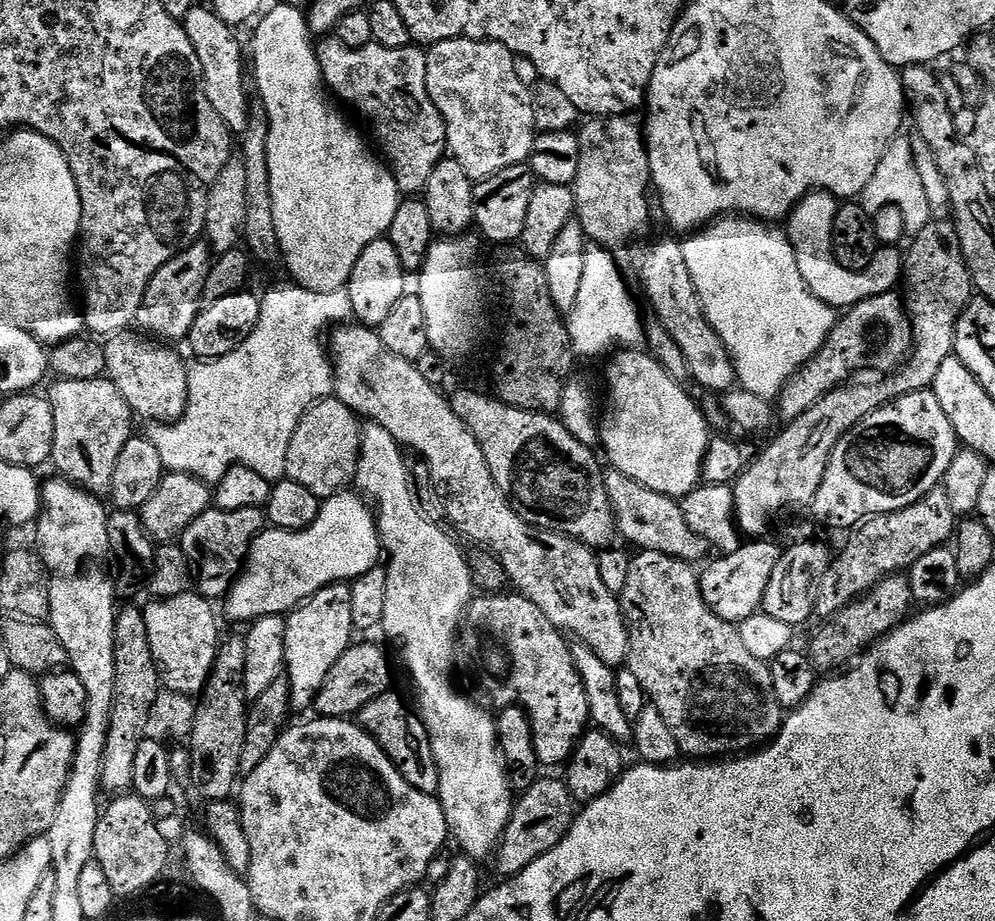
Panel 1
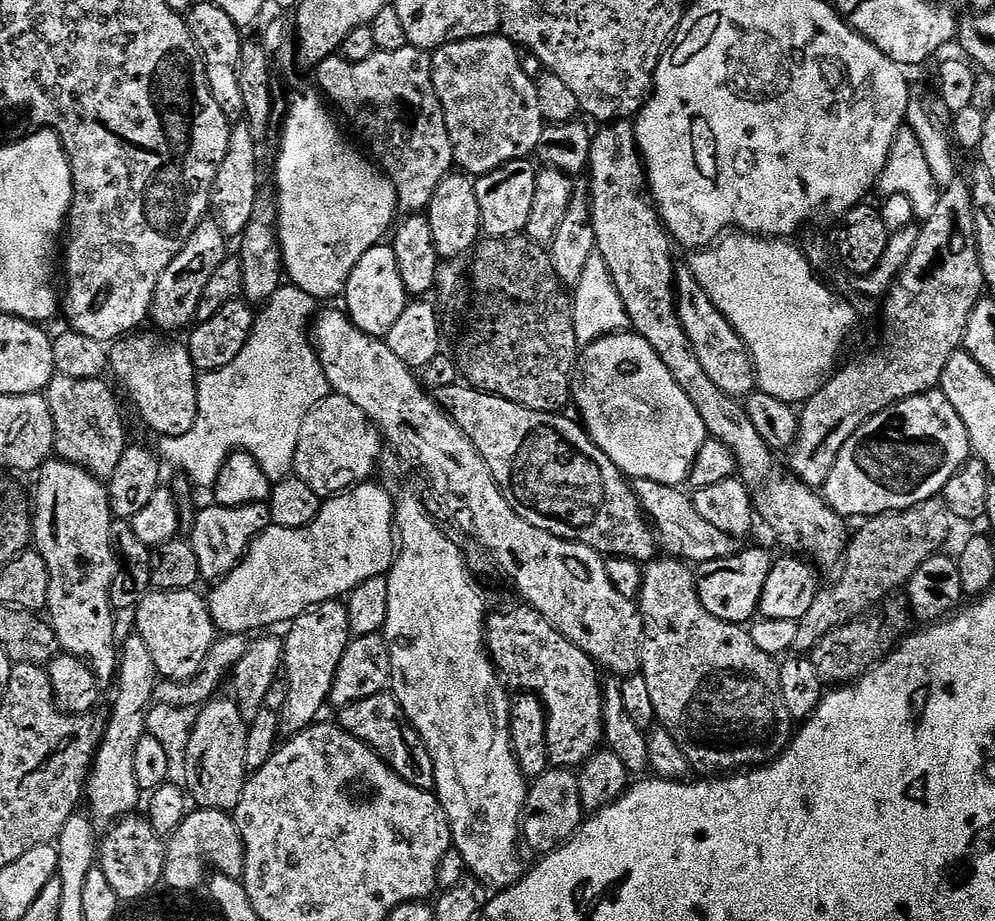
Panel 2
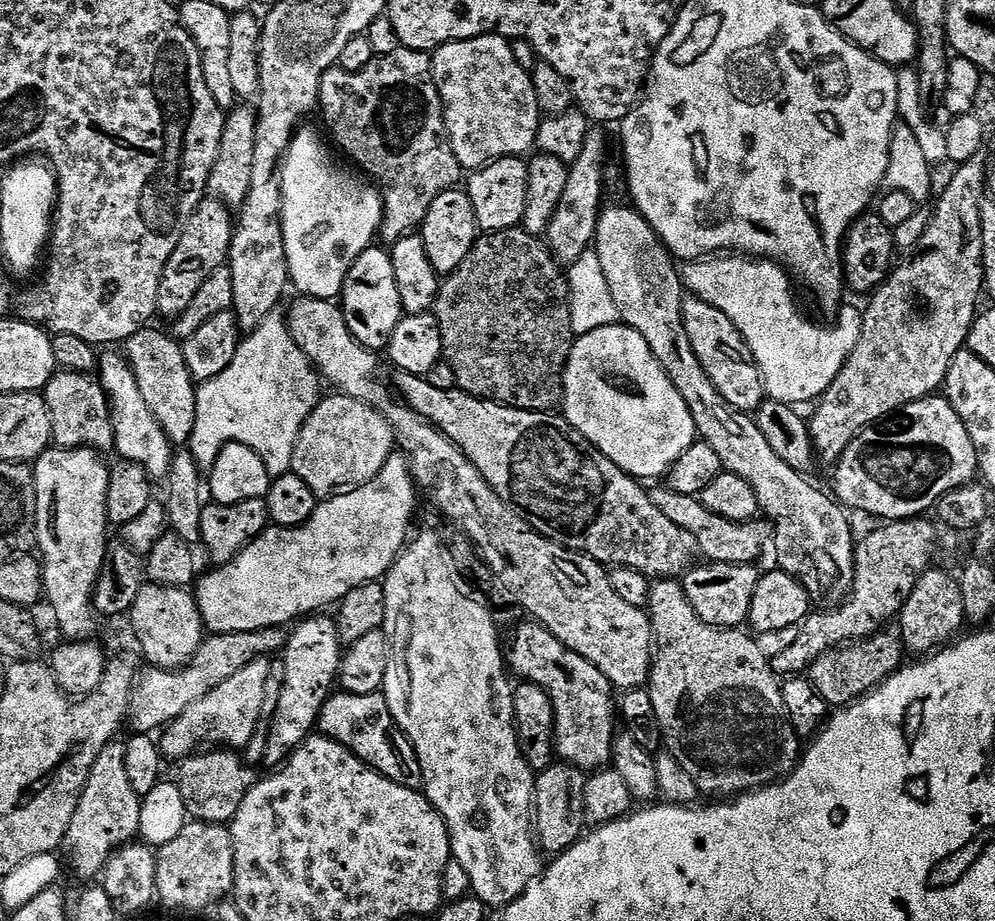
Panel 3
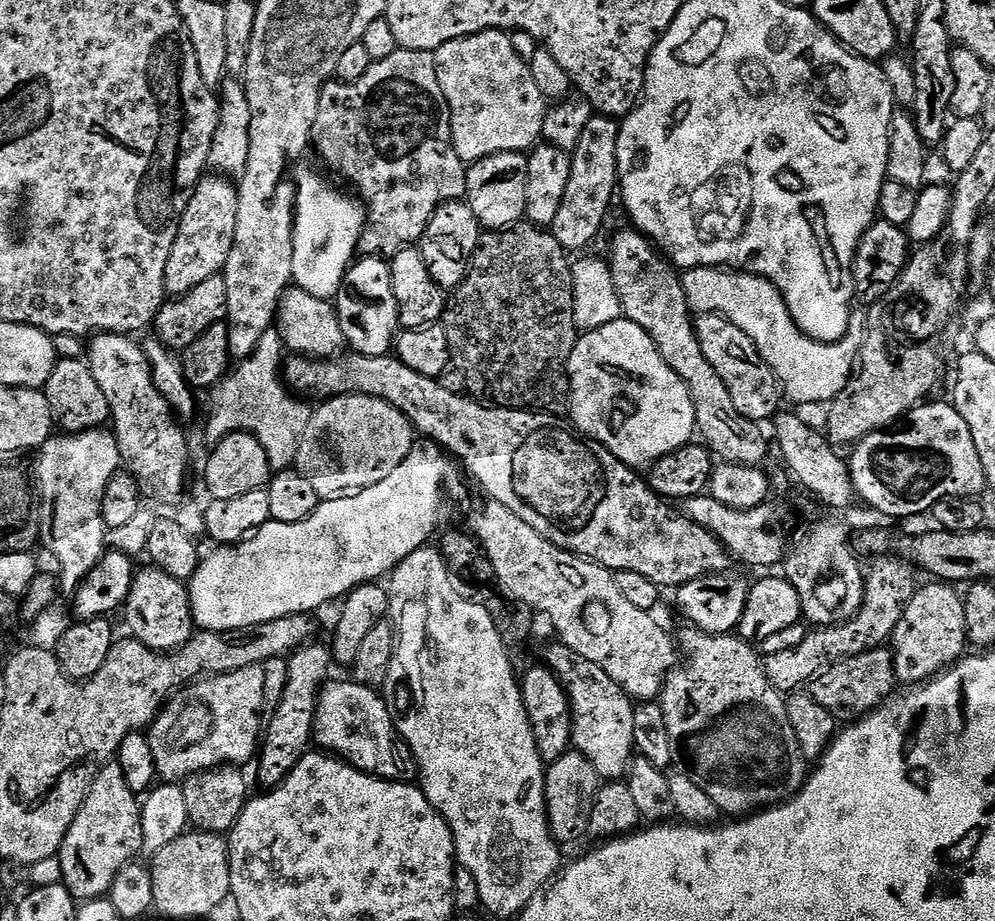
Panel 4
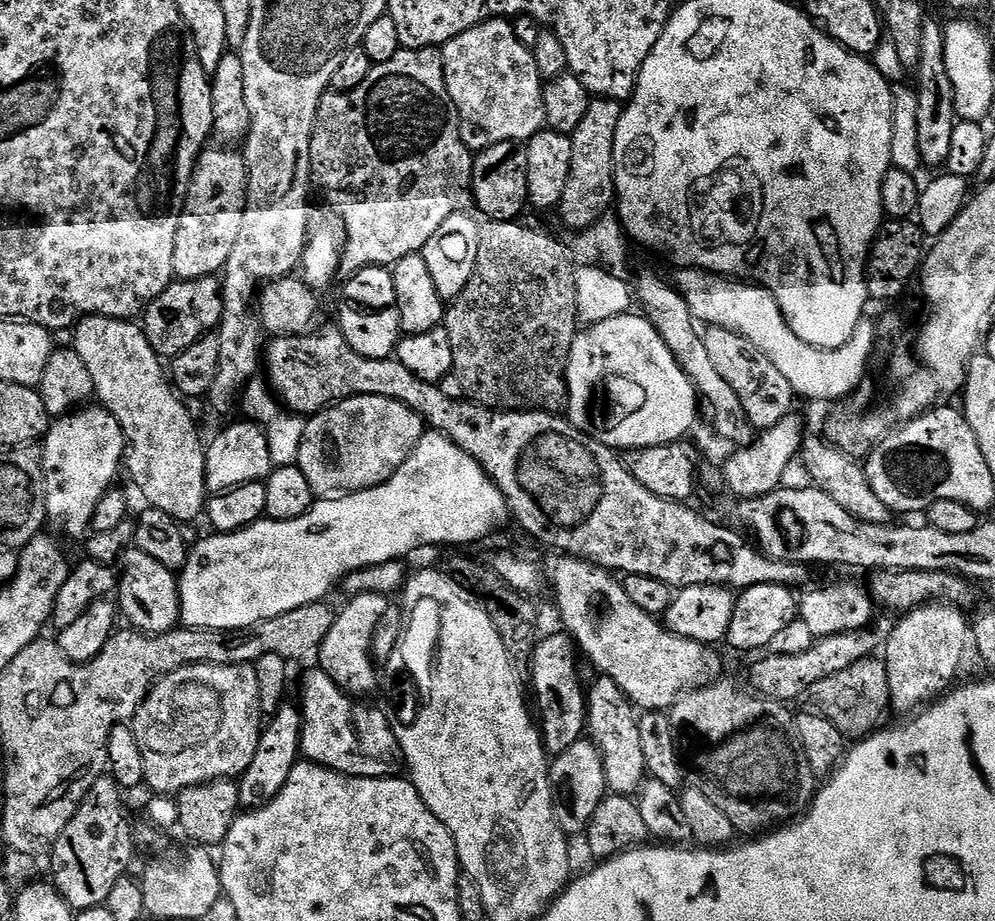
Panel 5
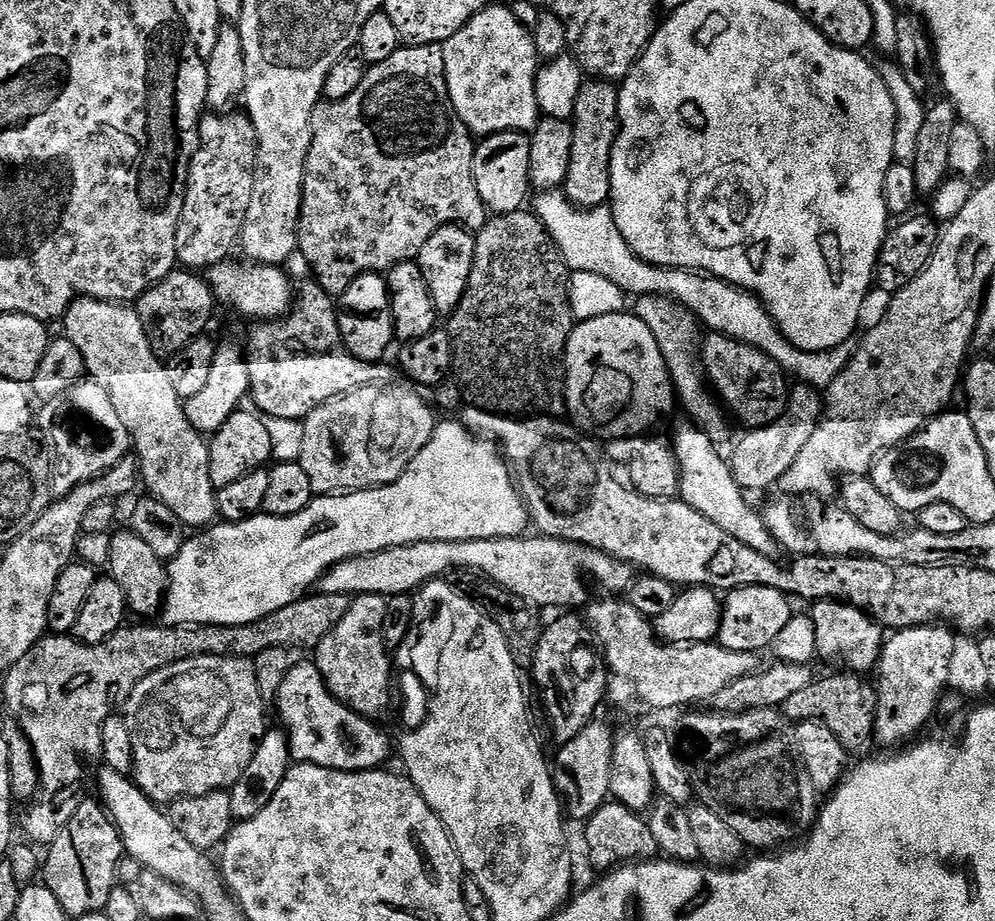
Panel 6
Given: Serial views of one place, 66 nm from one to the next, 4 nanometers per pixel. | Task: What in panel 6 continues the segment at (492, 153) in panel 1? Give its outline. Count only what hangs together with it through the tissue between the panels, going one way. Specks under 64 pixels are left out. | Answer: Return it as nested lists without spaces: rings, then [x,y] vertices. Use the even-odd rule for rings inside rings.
[[[496,2],[492,7],[474,14],[474,18],[470,18],[470,22],[466,22],[458,34],[444,41],[442,47],[450,102],[454,102],[454,110],[458,110],[473,137],[483,138],[503,132],[531,133],[542,116],[536,93],[538,57],[530,29],[514,18],[511,7],[504,5],[503,8],[500,2]]]

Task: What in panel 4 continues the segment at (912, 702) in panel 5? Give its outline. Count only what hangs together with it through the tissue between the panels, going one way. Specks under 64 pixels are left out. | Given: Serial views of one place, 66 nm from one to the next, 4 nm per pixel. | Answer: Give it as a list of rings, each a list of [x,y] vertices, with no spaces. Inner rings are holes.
[[[948,582],[928,583],[932,584],[923,583],[907,604],[890,641],[895,658],[896,679],[904,686],[915,686],[939,675],[961,659],[968,646],[961,593],[957,593]]]

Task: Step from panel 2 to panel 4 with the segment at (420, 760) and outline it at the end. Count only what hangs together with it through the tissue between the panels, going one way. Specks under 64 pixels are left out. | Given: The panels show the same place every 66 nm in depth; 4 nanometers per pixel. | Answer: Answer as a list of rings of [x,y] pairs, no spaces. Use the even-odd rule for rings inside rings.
[[[352,678],[347,679],[329,679],[321,688],[316,702],[316,717],[312,723],[315,743],[325,753],[335,754],[359,772],[367,772],[382,780],[415,781],[418,769],[412,753],[407,750],[401,751],[401,756],[396,753],[398,736],[394,731],[394,720],[392,724],[392,712],[387,702],[376,693],[379,691],[375,687],[357,684]]]

